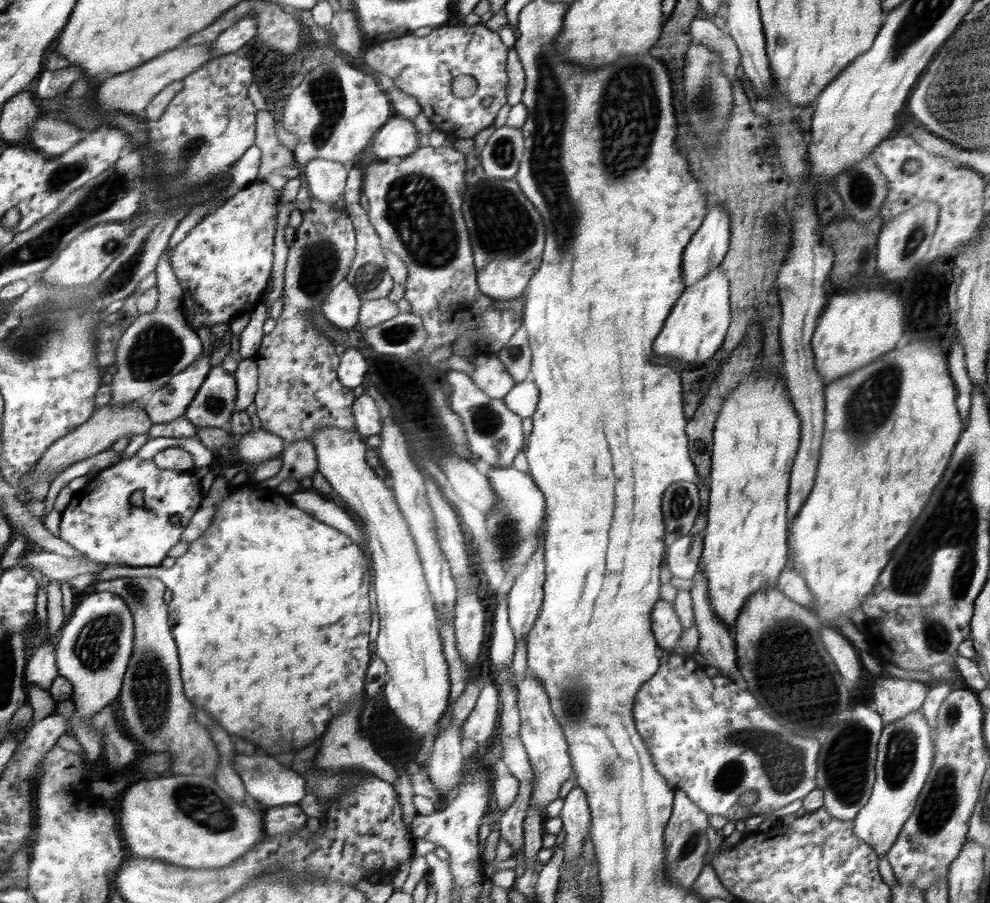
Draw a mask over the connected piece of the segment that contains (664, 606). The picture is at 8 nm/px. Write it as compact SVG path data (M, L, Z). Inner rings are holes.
M659 600L659 604L656 604L652 612L652 619L653 630L660 648L672 650L674 646L680 645L683 626L673 603Z

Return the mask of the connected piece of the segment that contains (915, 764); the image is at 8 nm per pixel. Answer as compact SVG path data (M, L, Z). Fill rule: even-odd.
M922 710L884 725L877 744L875 785L867 803L853 818L855 835L871 844L881 857L894 846L903 824L910 818L926 786L934 760L934 730L924 718Z

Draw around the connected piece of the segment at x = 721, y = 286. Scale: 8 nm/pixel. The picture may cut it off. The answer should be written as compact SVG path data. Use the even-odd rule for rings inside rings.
M716 267L702 280L686 288L680 296L680 304L675 304L676 308L672 307L672 316L668 315L668 324L664 324L663 330L659 332L653 349L660 356L666 356L678 362L695 364L695 367L683 367L681 371L702 372L704 364L714 358L720 350L730 326L729 301L729 280L726 271ZM698 366L702 369L696 368Z

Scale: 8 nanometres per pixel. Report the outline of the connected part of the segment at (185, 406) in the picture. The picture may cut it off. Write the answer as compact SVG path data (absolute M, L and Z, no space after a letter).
M211 354L202 356L175 376L172 384L152 393L144 407L152 423L170 423L185 416L212 369Z

